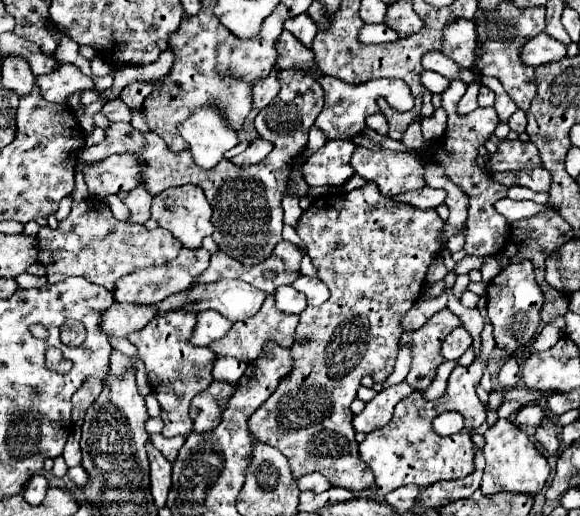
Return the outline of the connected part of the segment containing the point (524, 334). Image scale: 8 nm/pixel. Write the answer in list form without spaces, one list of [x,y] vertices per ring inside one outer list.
[[[529,261],[523,263],[515,263],[509,265],[507,269],[503,269],[487,287],[487,313],[489,313],[489,321],[493,323],[495,331],[495,345],[503,351],[507,351],[509,355],[527,347],[539,331],[539,313],[541,313],[541,305],[543,305],[543,293],[535,281],[535,273],[533,273],[533,265]]]

